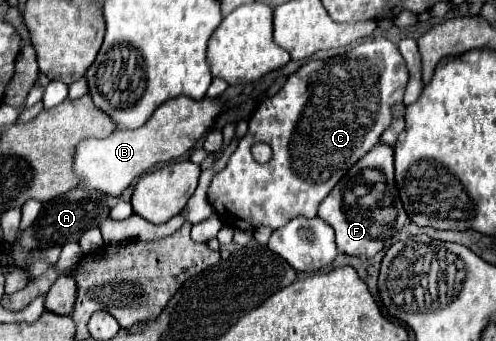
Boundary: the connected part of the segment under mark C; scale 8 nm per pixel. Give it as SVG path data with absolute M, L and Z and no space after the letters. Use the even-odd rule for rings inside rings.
M374 37L344 55L330 59L314 59L302 65L288 77L286 85L274 95L262 101L262 129L250 127L246 137L232 153L226 167L214 175L208 187L208 201L216 209L218 217L236 229L254 231L262 225L280 229L294 217L316 217L320 201L334 189L334 185L346 175L346 171L360 161L372 147L378 145L380 135L392 123L390 107L402 101L408 83L408 67L398 51L398 45L386 37ZM256 141L264 141L272 147L274 155L268 163L254 161L250 147Z

